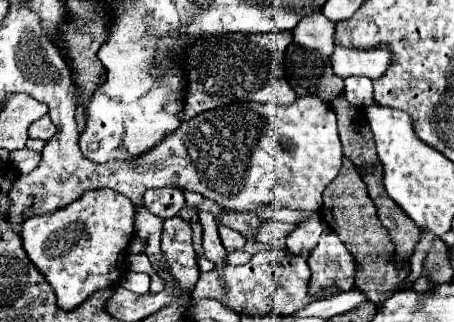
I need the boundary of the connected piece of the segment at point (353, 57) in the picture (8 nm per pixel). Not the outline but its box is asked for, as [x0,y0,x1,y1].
[333,46,391,80]

